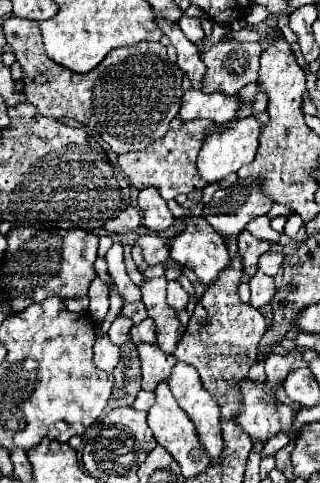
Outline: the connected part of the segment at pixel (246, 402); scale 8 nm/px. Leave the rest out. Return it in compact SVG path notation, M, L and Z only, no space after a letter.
M246 379L240 383L240 391L242 411L238 415L238 425L244 427L254 443L268 441L280 431L288 431L292 441L298 437L298 433L292 433L292 421L296 417L296 411L280 401L274 401L266 393L264 383L254 383Z

